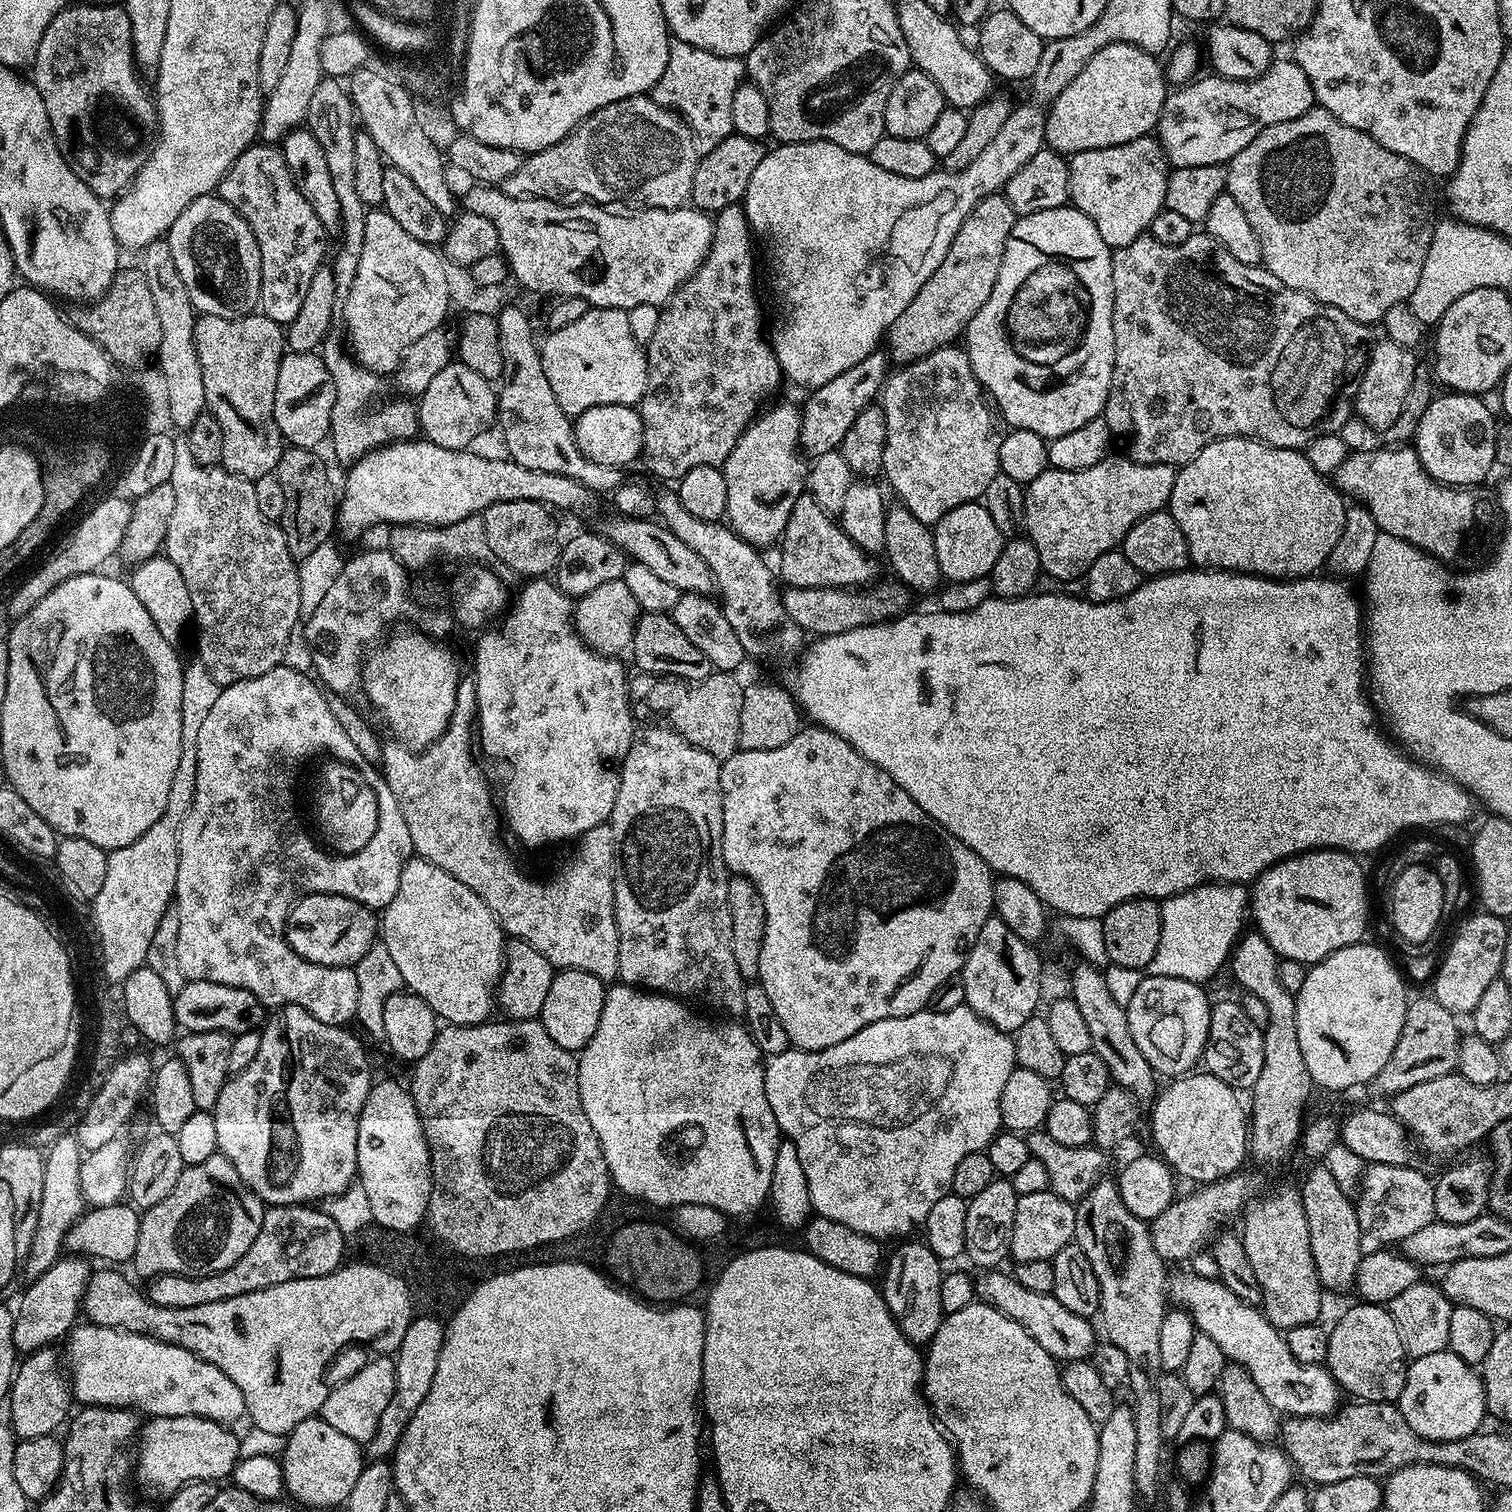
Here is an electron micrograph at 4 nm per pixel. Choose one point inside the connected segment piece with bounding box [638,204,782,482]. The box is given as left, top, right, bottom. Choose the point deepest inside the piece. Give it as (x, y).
(708, 359)

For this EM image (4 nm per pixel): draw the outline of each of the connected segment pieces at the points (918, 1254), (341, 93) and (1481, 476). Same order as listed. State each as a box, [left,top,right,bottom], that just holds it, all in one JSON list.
[[882,1242,946,1346],[306,78,366,294],[1414,391,1498,486]]

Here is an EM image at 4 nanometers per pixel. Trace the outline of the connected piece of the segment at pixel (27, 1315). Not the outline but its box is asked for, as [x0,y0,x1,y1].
[12,1254,93,1353]

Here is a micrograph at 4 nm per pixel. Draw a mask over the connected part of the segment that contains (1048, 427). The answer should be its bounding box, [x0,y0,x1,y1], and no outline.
[966,206,1114,441]

